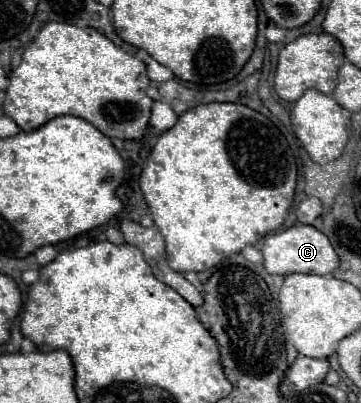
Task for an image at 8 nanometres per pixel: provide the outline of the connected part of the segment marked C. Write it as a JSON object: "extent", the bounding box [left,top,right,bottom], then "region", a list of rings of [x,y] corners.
{"extent":[264,225,338,275],"region":[[[294,225],[284,231],[268,233],[264,237],[264,269],[272,275],[290,275],[290,273],[316,273],[326,275],[338,267],[338,255],[328,241],[328,237],[314,229],[312,225]]]}

